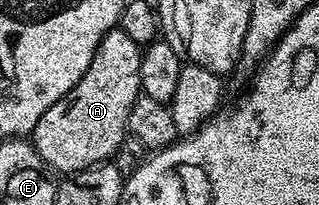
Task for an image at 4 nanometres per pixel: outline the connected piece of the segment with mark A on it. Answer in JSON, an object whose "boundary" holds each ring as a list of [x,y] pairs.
{"boundary":[[[119,28],[109,30],[79,84],[39,116],[31,141],[50,170],[62,170],[60,173],[68,176],[88,166],[108,163],[121,141],[126,141],[127,116],[131,116],[131,108],[141,94],[141,52],[142,47],[127,32]]]}

